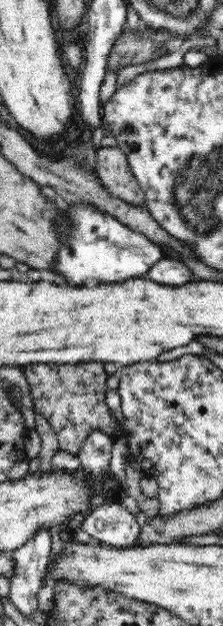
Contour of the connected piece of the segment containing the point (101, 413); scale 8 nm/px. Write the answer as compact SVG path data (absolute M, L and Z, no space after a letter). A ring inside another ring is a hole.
M104 362L69 364L36 363L22 366L21 371L28 381L30 397L35 413L44 415L58 437L59 449L77 454L92 430L100 430L117 440L124 436L122 426L104 401L108 392L106 379L112 369Z

